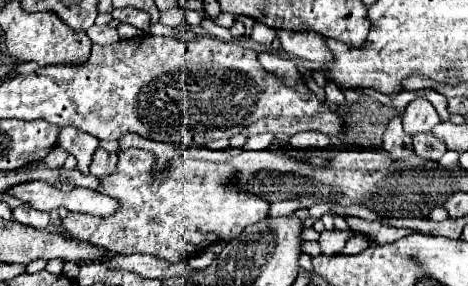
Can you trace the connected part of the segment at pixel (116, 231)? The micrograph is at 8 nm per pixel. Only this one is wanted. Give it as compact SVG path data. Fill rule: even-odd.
M123 150L119 154L117 170L101 180L99 192L105 192L123 202L123 208L109 218L93 218L89 214L69 212L63 218L63 228L77 240L89 242L113 254L151 254L167 262L181 262L193 252L201 252L219 240L233 240L243 228L257 224L267 216L269 202L235 190L223 188L233 168L227 164L213 164L191 160L187 156L175 158L167 170L165 180L151 176L153 154L145 150Z

